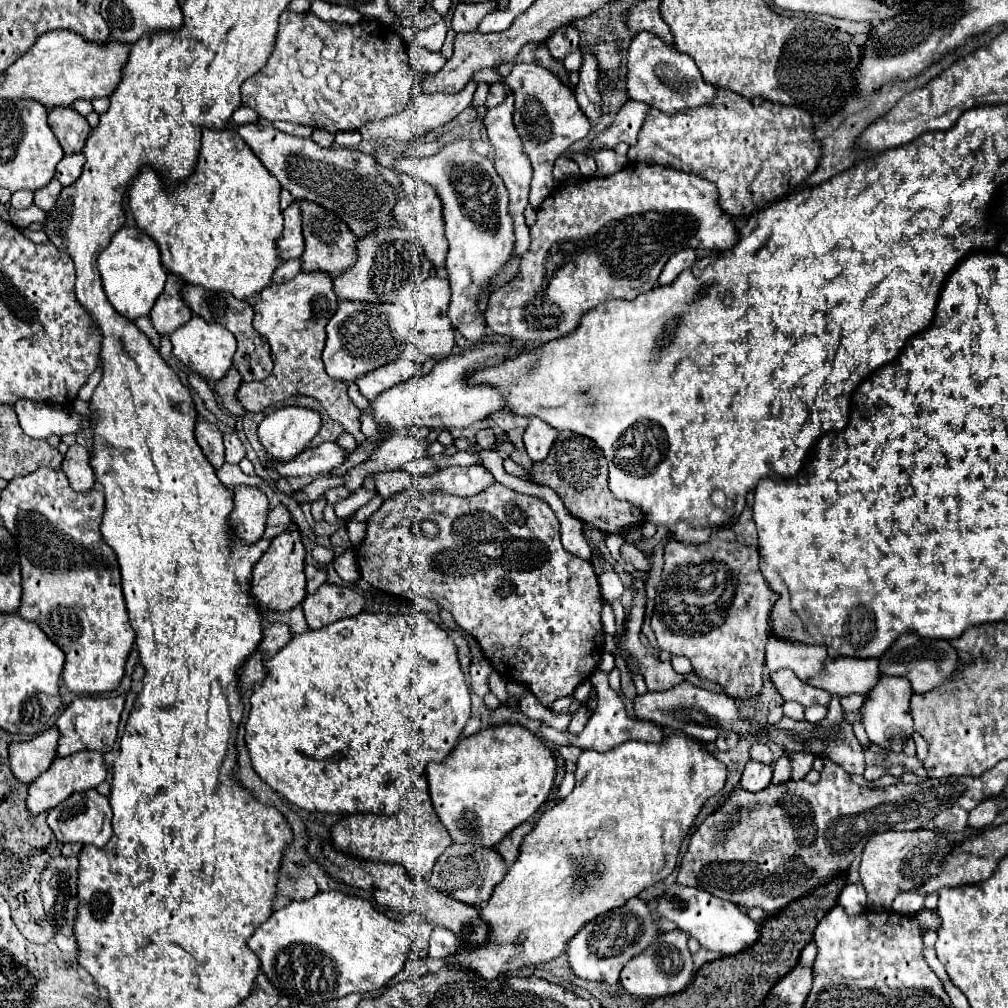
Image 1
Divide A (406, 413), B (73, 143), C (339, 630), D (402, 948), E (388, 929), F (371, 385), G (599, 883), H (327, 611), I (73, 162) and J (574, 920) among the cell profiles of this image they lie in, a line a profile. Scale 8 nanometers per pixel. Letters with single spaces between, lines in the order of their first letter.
A
B
C
D E
F
G J
H
I

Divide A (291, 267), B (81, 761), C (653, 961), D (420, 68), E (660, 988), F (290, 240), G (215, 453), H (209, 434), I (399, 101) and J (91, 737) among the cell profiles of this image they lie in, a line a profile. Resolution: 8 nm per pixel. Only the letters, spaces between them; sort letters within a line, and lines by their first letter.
A
B
C E
D
F
G H
I
J

